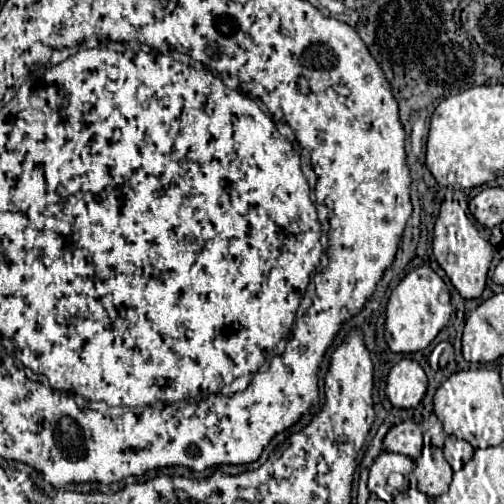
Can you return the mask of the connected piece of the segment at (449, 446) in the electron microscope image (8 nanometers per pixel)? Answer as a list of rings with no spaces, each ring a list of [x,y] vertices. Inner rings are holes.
[[[450,435],[448,441],[446,441],[446,445],[444,445],[446,461],[450,463],[450,467],[454,471],[460,471],[462,465],[472,457],[472,453],[474,453],[472,445],[466,443],[466,441],[462,441],[462,439],[458,439],[458,437],[454,437],[454,435]]]

